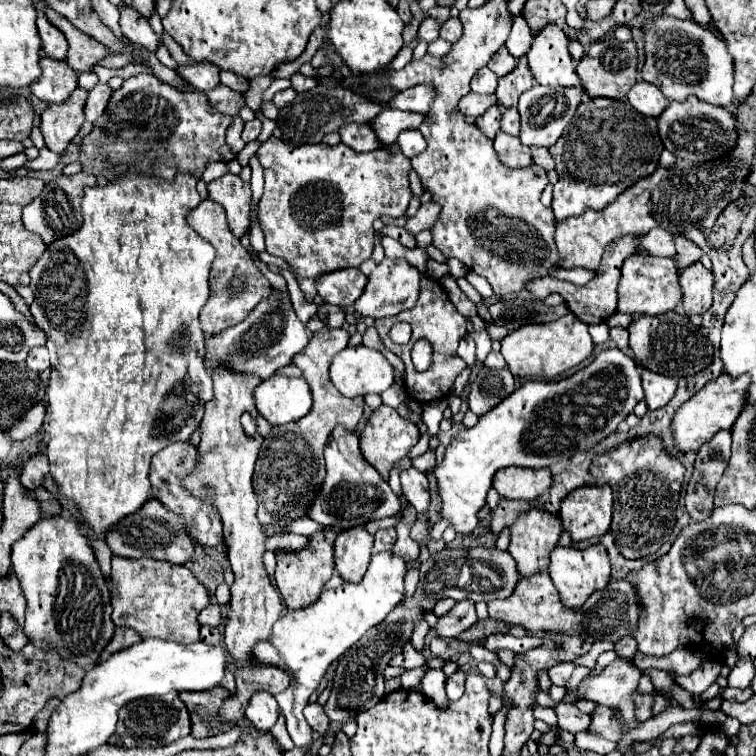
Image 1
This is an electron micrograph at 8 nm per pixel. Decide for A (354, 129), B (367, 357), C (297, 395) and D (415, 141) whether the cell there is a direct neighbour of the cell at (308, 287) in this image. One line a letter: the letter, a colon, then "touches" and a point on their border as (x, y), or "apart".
A: touches (359, 151)
B: apart
C: apart
D: touches (405, 155)

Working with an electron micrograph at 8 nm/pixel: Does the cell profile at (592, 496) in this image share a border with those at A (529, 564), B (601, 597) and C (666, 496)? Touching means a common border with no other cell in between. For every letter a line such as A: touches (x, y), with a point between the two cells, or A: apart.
A: touches (560, 521)
B: apart
C: touches (612, 500)

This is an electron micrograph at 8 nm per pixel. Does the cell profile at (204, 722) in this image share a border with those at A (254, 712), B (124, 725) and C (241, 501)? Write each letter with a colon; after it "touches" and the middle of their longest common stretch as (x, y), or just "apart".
A: apart
B: touches (187, 710)
C: touches (220, 708)

